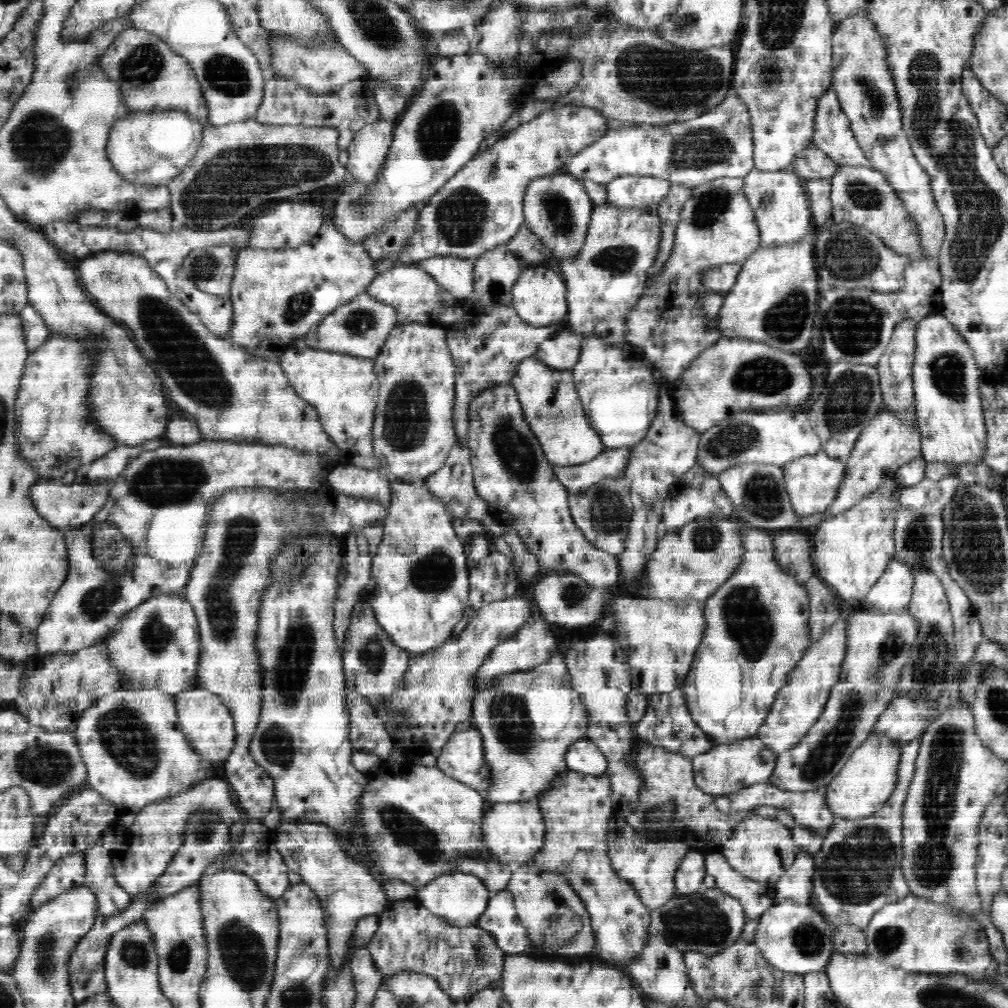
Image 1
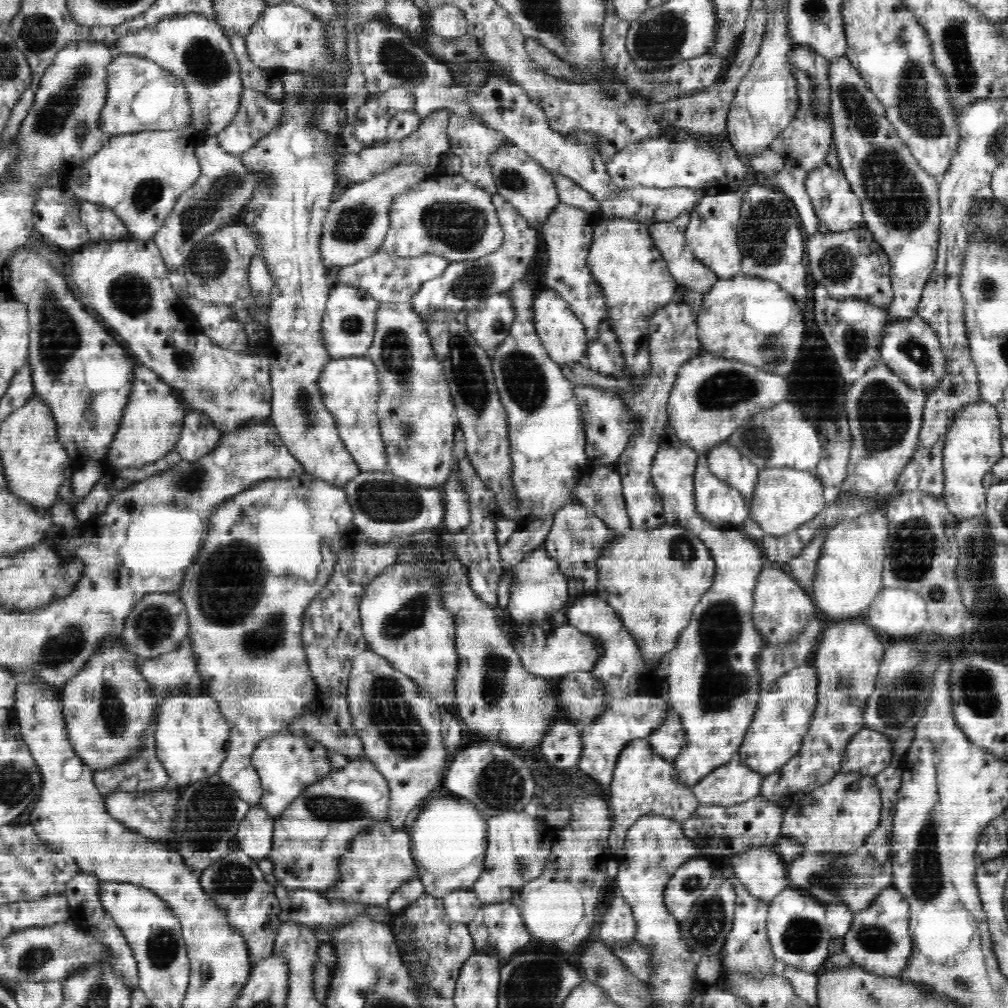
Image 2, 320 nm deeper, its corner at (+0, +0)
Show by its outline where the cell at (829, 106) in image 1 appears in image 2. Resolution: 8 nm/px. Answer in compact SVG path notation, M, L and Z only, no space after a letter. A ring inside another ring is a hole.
M794 69L793 76L797 83L799 108L794 120L776 135L776 138L767 148L779 154L790 166L808 172L816 170L819 166L826 165L825 158L833 142L832 117L830 115L824 117L820 114L813 114L813 110L811 110L813 87L811 80L807 78L807 73L803 70Z

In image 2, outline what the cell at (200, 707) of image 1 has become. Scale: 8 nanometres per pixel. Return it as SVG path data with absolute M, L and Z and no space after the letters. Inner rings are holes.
M206 693L203 696L170 695L158 704L156 711L157 717L154 724L155 755L170 775L171 789L184 788L187 785L192 785L193 782L217 774L224 759L228 756L231 731L214 698Z

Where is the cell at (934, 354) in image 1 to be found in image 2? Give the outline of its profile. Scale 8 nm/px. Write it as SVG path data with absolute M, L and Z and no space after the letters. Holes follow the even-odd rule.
M918 316L897 321L890 317L879 342L879 353L886 365L904 382L926 395L935 389L937 382L946 374L947 362L944 360L939 338L934 329Z

